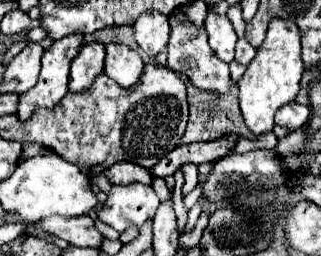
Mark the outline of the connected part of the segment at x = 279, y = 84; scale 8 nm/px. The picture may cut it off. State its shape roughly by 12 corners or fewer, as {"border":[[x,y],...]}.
{"border":[[272,19],[246,67],[240,109],[260,135],[304,73],[300,29]]}

